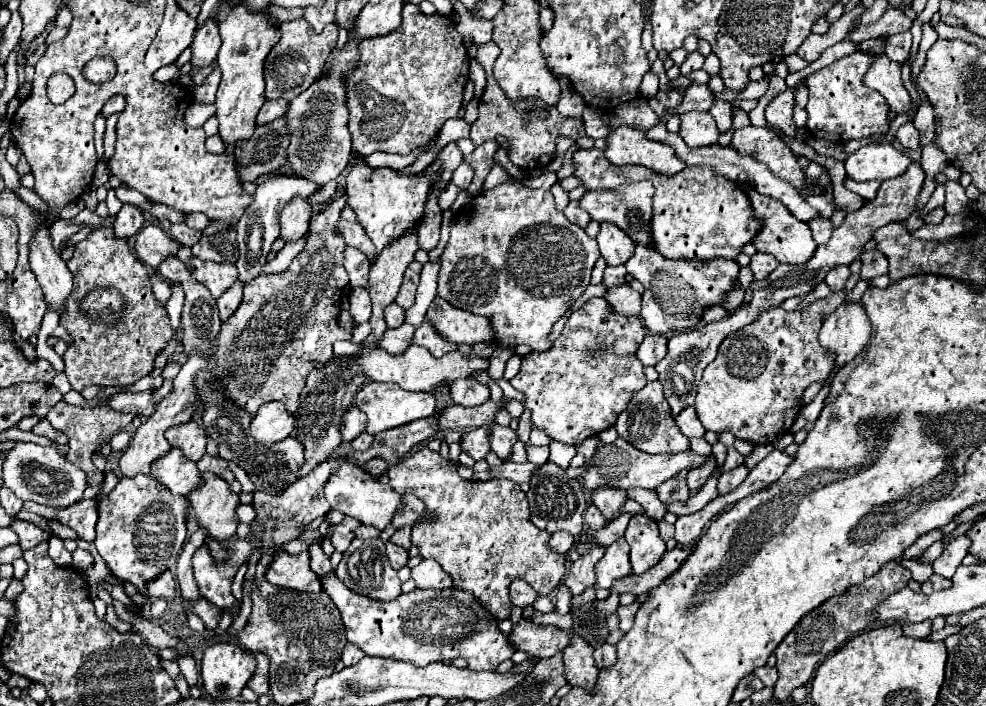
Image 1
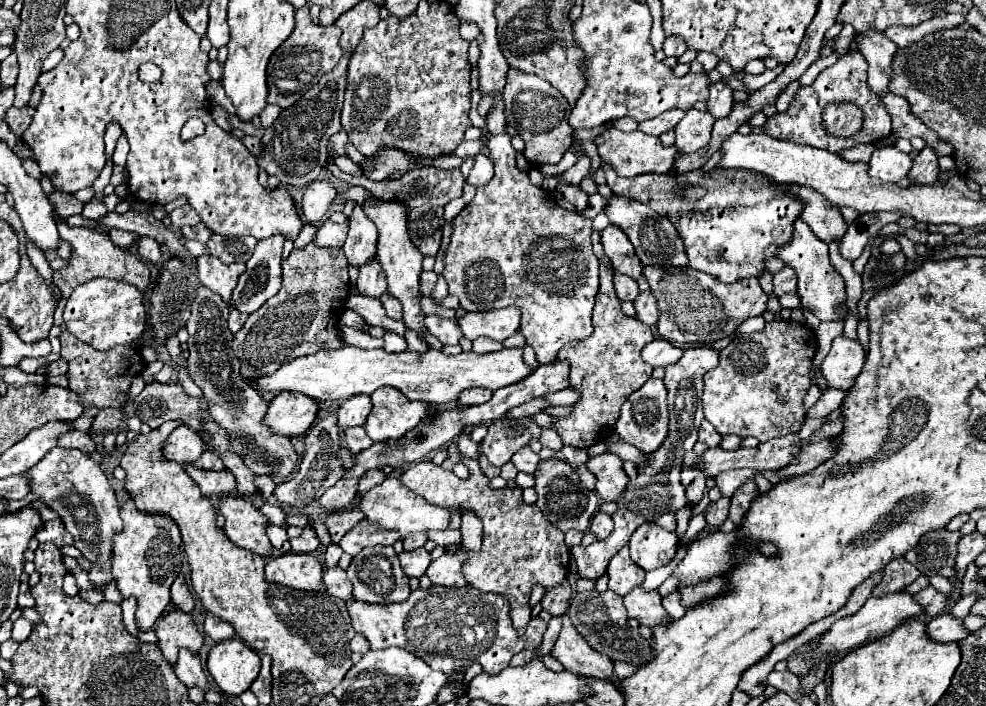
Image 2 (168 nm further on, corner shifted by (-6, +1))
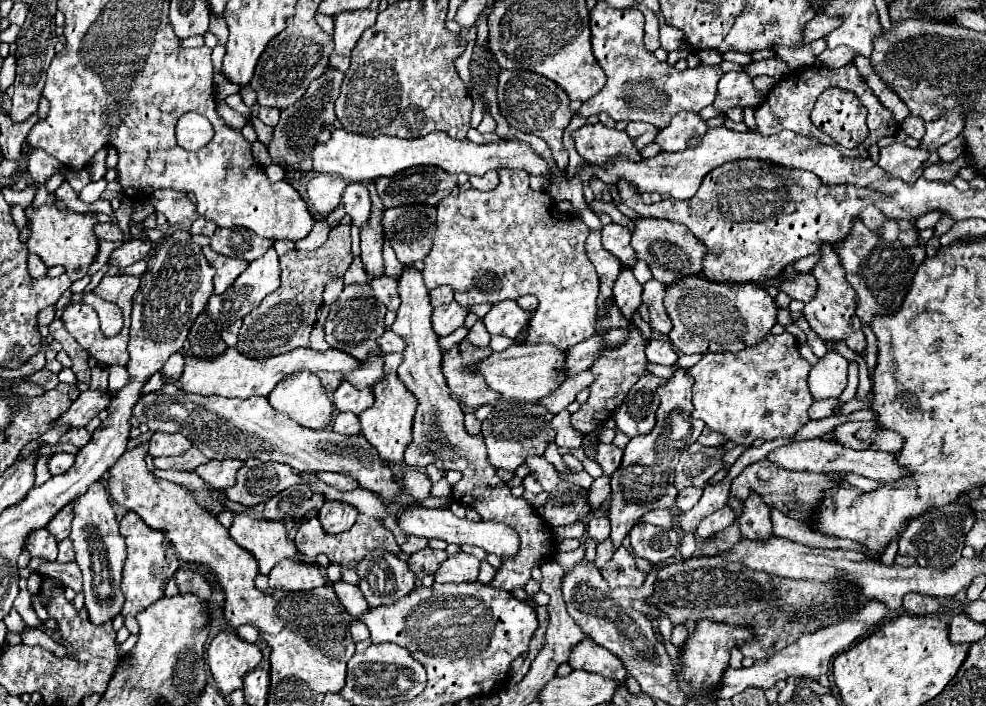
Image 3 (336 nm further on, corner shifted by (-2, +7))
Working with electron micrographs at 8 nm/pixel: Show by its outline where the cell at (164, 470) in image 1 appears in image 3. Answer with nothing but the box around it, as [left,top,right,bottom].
[196,459,244,489]

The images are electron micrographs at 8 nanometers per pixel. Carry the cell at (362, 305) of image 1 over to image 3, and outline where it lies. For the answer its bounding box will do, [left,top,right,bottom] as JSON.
[360,181,384,277]

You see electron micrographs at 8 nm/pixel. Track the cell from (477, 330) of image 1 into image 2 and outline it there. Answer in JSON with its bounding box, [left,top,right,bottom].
[458,307,520,341]

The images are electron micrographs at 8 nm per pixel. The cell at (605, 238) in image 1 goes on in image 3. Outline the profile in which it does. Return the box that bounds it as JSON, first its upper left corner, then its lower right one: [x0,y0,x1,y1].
[602,223,638,267]

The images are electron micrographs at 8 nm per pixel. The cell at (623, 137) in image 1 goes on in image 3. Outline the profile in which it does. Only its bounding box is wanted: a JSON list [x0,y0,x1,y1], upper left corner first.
[572,123,640,165]

